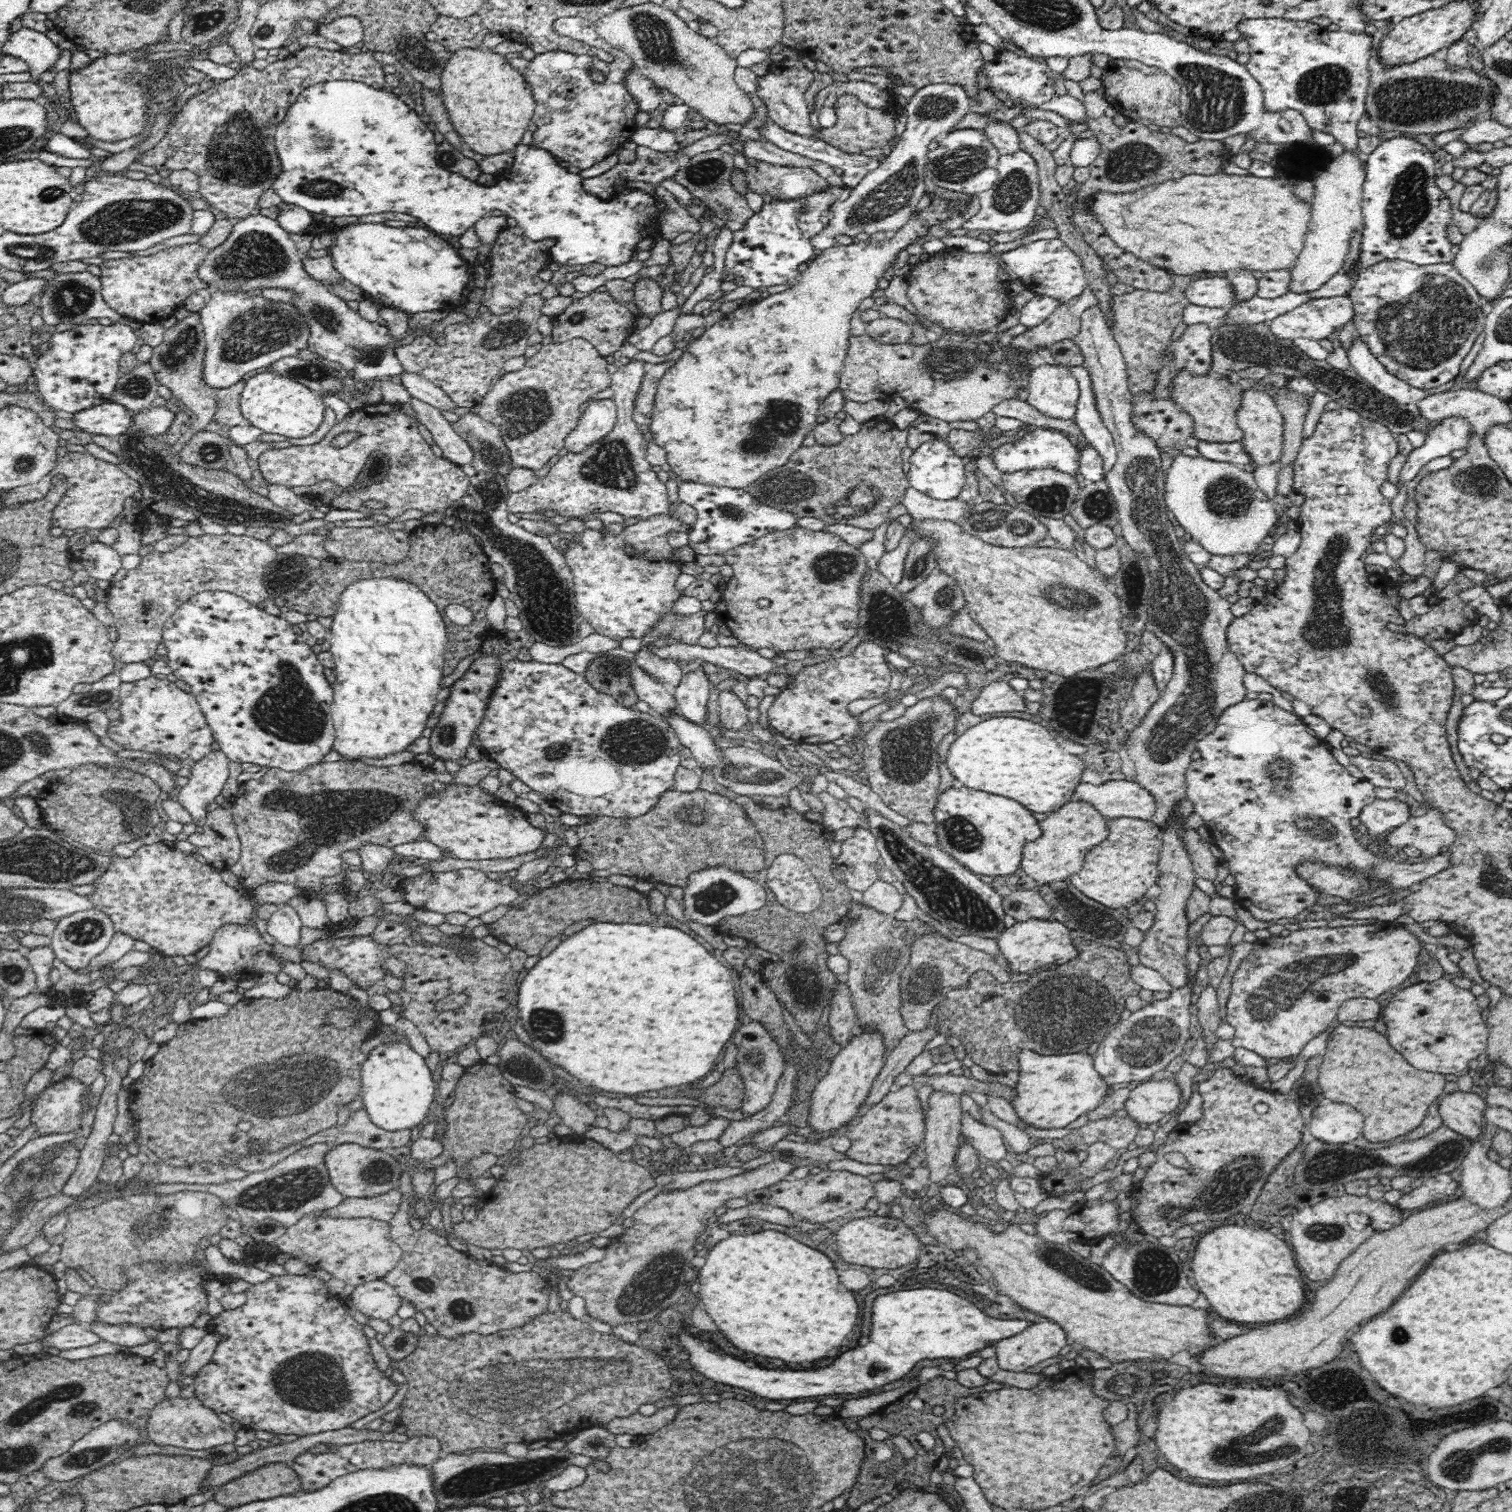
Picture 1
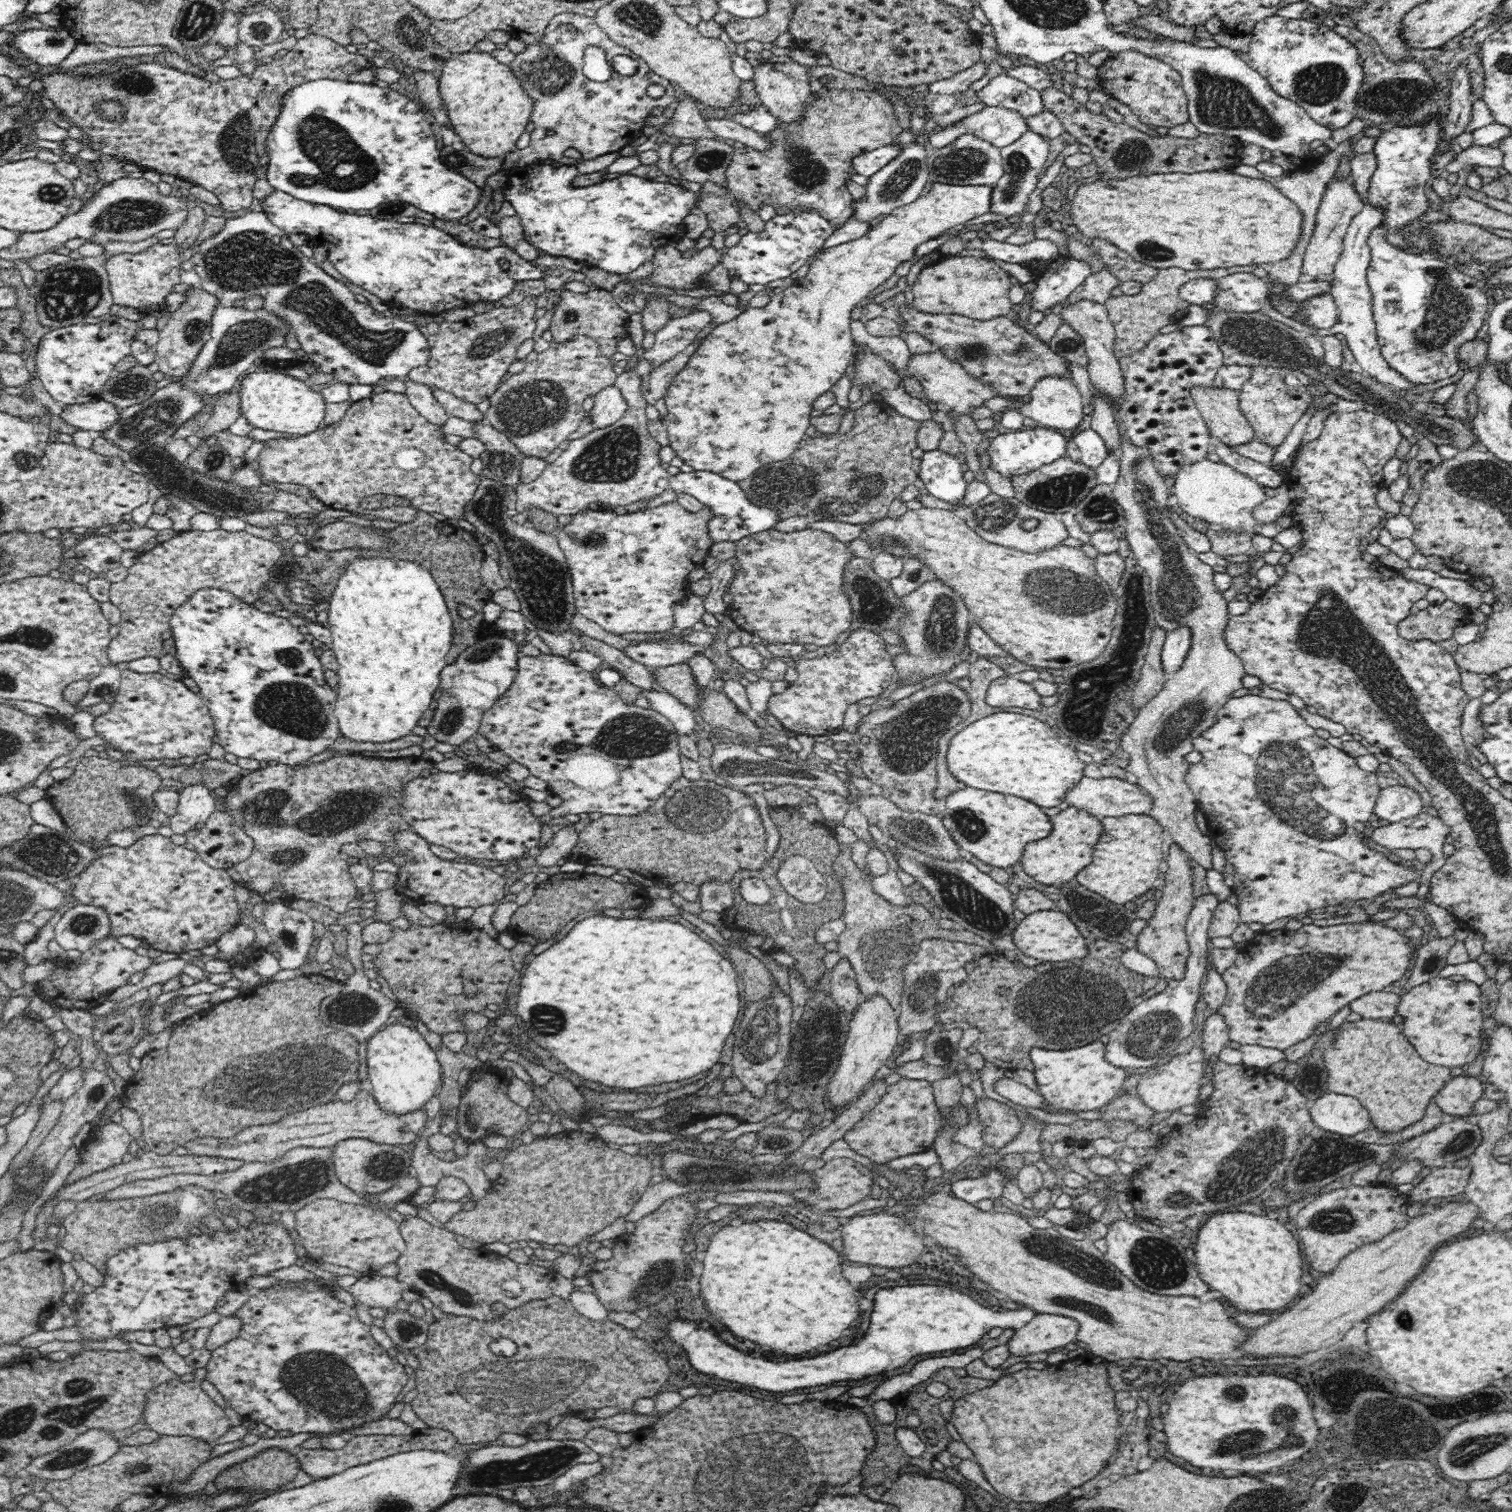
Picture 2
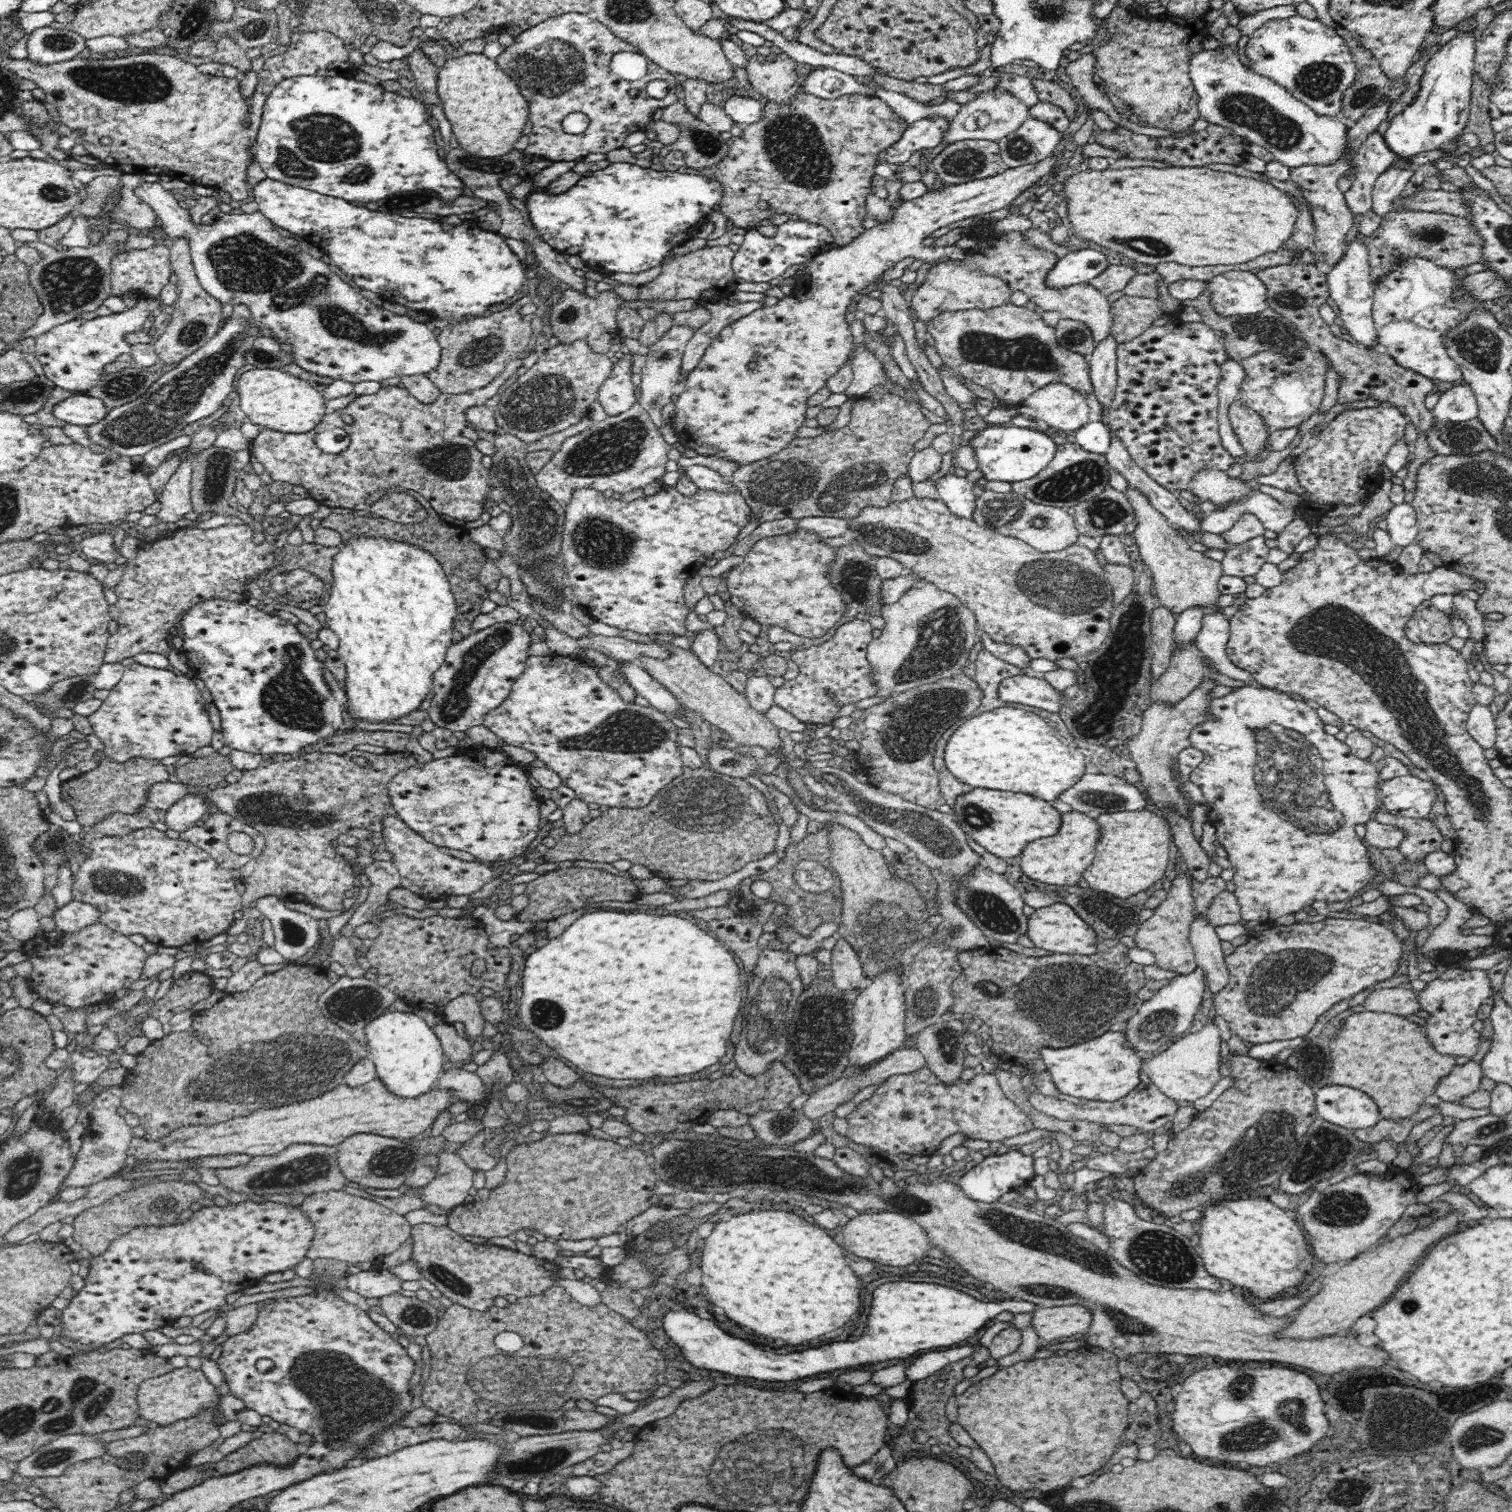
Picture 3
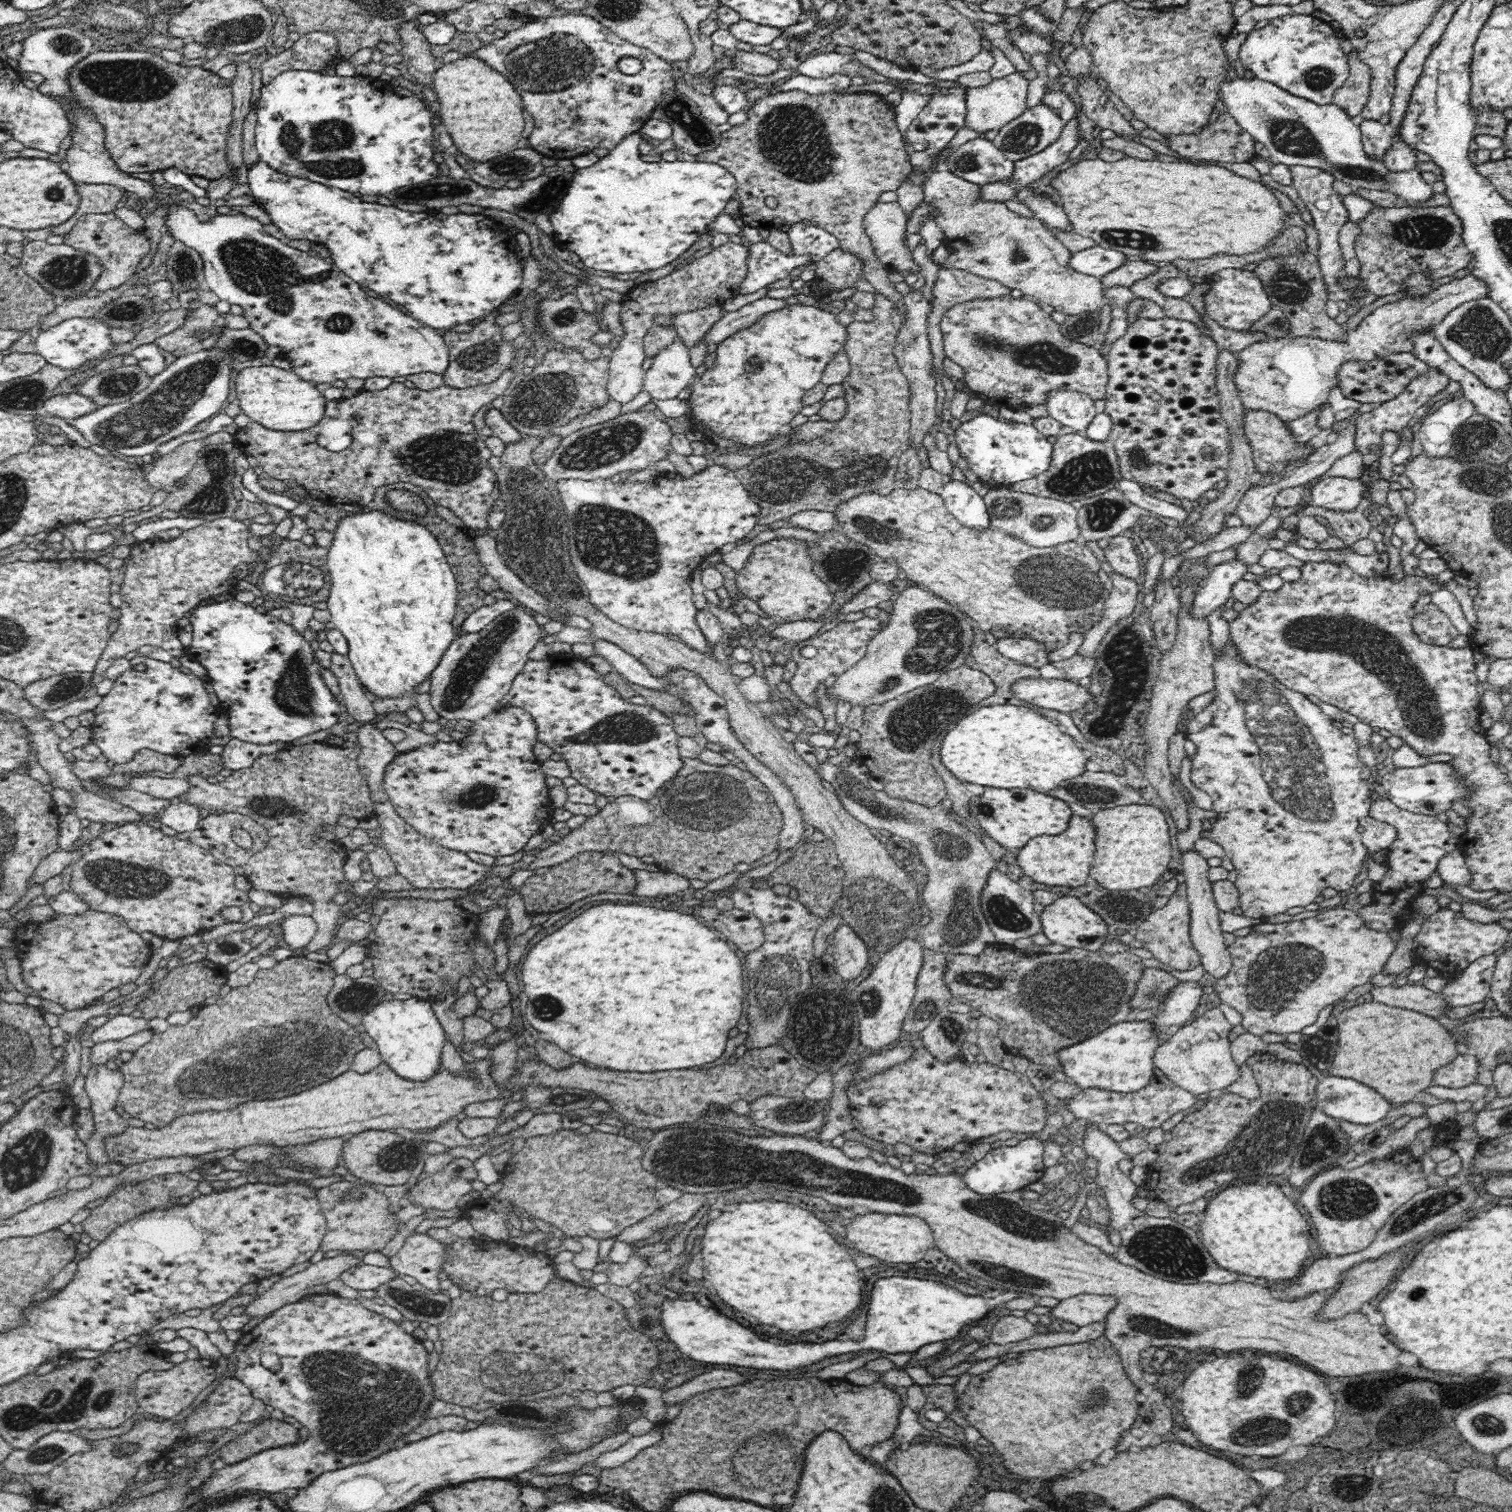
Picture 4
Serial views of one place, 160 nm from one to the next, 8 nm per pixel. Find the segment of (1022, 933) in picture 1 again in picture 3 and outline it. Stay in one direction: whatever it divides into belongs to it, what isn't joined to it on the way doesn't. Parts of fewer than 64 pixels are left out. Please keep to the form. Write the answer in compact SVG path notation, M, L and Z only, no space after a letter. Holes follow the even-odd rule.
M1056 903L1036 909L1028 918L1026 935L1033 942L1034 947L1048 950L1054 954L1086 955L1096 952L1096 933L1078 913L1064 903Z

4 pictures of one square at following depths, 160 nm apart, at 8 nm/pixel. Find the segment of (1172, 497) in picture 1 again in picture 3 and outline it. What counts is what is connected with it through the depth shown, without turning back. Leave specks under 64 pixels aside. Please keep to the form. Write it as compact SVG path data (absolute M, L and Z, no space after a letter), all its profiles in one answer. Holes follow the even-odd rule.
M1214 467L1198 470L1198 472L1190 478L1190 484L1188 484L1186 490L1190 491L1192 495L1197 498L1197 504L1211 502L1216 505L1216 509L1220 510L1226 509L1234 503L1245 501L1257 492L1257 490L1252 487L1252 482L1242 480L1240 477L1230 477L1227 471L1218 470Z

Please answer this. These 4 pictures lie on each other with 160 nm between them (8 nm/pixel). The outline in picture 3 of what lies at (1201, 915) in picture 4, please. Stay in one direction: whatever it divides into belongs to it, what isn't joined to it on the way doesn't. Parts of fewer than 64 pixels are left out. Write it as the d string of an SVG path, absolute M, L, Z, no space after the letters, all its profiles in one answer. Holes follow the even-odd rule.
M1196 917L1189 928L1189 941L1195 952L1197 968L1203 969L1206 985L1212 994L1219 993L1228 983L1228 967L1220 938L1207 917Z

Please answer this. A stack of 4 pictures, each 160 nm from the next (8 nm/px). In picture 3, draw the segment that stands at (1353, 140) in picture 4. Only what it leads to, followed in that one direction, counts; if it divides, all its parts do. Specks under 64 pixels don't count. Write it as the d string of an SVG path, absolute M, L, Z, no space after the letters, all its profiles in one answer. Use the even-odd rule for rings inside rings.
M1223 15L1211 19L1207 36L1220 42L1220 46L1190 54L1188 75L1198 95L1199 118L1209 124L1228 128L1249 144L1264 147L1274 155L1275 161L1290 170L1301 165L1334 164L1348 155L1349 125L1345 120L1336 116L1318 116L1283 86L1242 64L1223 36L1222 31L1227 26L1228 21Z

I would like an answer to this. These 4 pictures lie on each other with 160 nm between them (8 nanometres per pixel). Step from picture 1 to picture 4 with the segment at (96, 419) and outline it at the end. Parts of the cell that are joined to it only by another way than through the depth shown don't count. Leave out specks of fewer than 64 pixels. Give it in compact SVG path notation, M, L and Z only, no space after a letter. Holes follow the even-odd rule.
M75 394L55 395L46 400L43 406L43 413L50 416L58 416L64 420L77 419L79 416L86 416L86 413L94 412L98 406L91 398Z

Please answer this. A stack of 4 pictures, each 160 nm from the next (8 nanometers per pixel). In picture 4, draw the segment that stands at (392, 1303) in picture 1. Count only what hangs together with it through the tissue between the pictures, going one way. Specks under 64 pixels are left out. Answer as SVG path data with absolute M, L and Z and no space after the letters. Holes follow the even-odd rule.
M360 1264L343 1272L339 1279L356 1290L377 1290L380 1285L398 1277L391 1268Z

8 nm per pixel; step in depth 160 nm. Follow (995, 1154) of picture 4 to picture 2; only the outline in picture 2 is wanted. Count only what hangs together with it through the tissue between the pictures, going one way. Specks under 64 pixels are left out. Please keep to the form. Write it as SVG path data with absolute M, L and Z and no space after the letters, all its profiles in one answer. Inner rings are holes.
M992 1167L988 1172L976 1179L961 1179L951 1183L951 1194L963 1200L964 1203L974 1205L984 1198L1000 1198L1005 1184L1004 1174Z

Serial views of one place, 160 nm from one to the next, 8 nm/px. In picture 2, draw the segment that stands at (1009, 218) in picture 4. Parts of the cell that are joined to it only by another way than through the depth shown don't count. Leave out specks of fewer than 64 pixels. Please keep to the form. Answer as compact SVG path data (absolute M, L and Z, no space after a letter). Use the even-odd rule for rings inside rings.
M1081 300L1067 307L1064 307L1062 304L1056 305L1052 312L1059 315L1061 319L1068 323L1082 337L1084 350L1088 357L1086 368L1092 390L1096 395L1100 395L1100 397L1104 397L1104 399L1108 399L1112 403L1114 417L1117 418L1117 410L1123 403L1123 396L1125 394L1125 380L1121 371L1119 358L1115 355L1113 349L1115 338L1118 334L1112 321L1108 318L1106 307L1094 301Z

